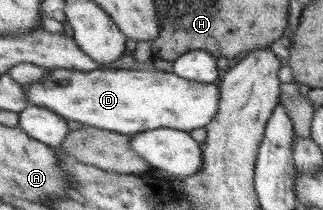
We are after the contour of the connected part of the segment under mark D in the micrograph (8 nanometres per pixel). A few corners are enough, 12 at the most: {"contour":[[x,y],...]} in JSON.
{"contour":[[48,69],[28,104],[131,136],[191,132],[219,86],[156,69]]}

